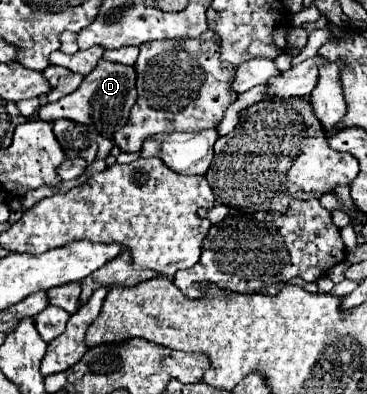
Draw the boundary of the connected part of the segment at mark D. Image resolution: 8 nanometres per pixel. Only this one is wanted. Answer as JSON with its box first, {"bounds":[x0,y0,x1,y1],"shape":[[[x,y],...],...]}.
{"bounds":[37,60,137,138],"shape":[[[101,60],[99,66],[95,66],[95,70],[83,78],[81,86],[75,92],[67,94],[65,98],[61,98],[57,102],[41,106],[37,114],[45,122],[55,122],[59,118],[67,118],[67,120],[73,120],[79,124],[87,124],[93,130],[101,132],[105,138],[113,138],[113,134],[127,124],[129,112],[137,100],[135,84],[137,84],[137,72],[133,66]]]}

